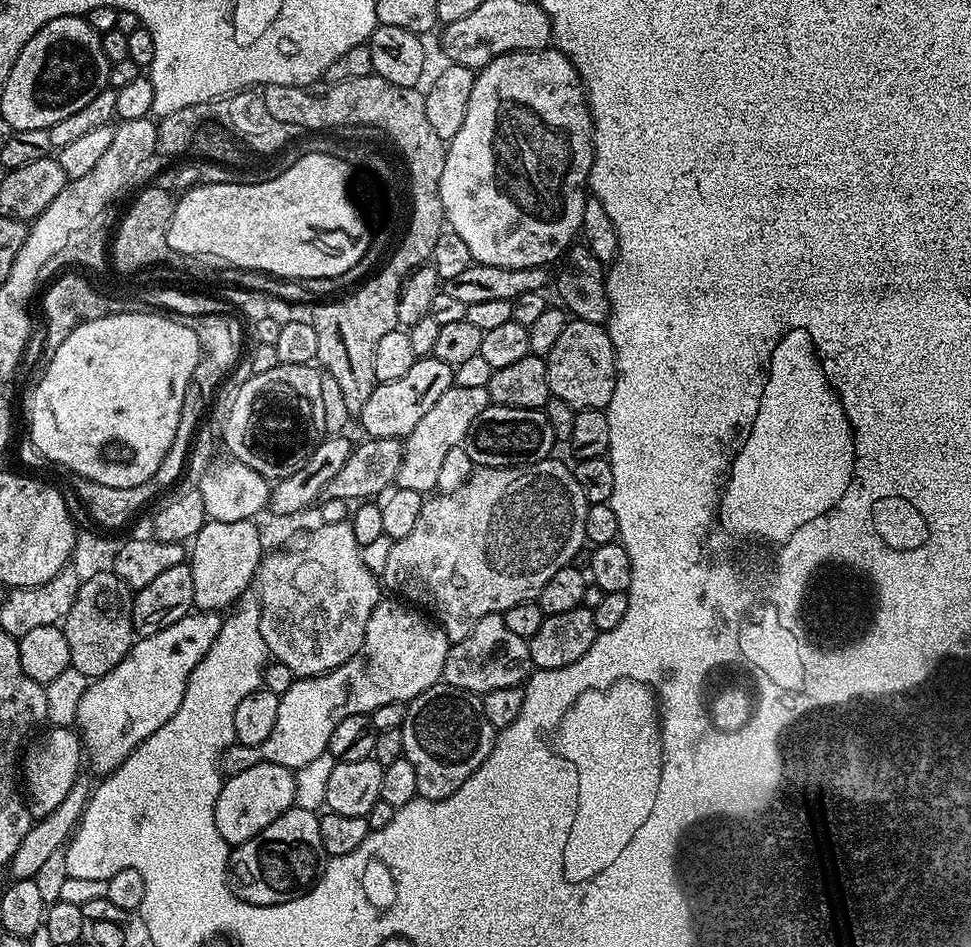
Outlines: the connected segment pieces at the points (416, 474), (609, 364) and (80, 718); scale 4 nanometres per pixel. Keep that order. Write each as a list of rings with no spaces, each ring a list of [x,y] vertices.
[[[466,386],[465,388],[451,387],[434,402],[434,410],[429,410],[422,417],[422,422],[414,426],[409,436],[403,437],[404,453],[402,462],[398,466],[395,487],[409,488],[428,494],[435,489],[438,482],[438,473],[442,467],[442,461],[449,450],[461,447],[470,430],[470,422],[482,414],[482,410],[488,408],[490,401],[488,389],[478,386]]]
[[[569,319],[554,350],[550,350],[546,363],[553,397],[568,403],[575,410],[607,409],[616,385],[616,352],[612,349],[607,331],[599,323]]]
[[[193,610],[183,616],[174,626],[166,626],[166,630],[158,630],[158,634],[141,636],[133,643],[131,650],[110,670],[110,674],[95,677],[89,683],[88,689],[76,707],[75,727],[78,729],[80,743],[83,745],[83,755],[86,764],[97,772],[97,777],[103,778],[111,774],[130,755],[143,740],[150,738],[158,726],[166,726],[170,718],[182,706],[182,694],[186,694],[186,682],[190,682],[190,674],[198,662],[210,650],[214,638],[222,623],[220,612],[202,612]]]

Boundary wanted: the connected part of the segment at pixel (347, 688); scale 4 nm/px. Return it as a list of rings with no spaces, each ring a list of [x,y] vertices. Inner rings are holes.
[[[394,598],[381,599],[370,614],[363,644],[355,656],[332,672],[296,678],[282,695],[274,734],[259,749],[264,759],[293,770],[306,766],[327,752],[330,734],[342,718],[350,714],[368,716],[386,702],[404,704],[441,683],[451,645],[440,626],[419,609]]]

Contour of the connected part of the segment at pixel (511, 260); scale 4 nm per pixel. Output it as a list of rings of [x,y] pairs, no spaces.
[[[552,46],[540,48],[537,52],[511,52],[505,56],[494,58],[486,67],[476,72],[474,90],[470,90],[470,98],[466,102],[466,118],[462,118],[462,130],[458,130],[458,134],[454,134],[454,138],[447,141],[446,147],[448,150],[446,154],[446,166],[442,166],[442,182],[440,183],[440,197],[442,198],[442,206],[444,207],[444,219],[447,227],[451,231],[456,232],[458,238],[462,238],[462,242],[466,242],[466,247],[470,250],[475,263],[485,264],[486,266],[498,266],[499,268],[544,268],[545,266],[549,266],[548,264],[554,262],[556,264],[572,248],[580,230],[580,223],[582,222],[582,210],[584,209],[586,189],[588,188],[588,175],[592,169],[594,157],[592,154],[592,115],[588,109],[588,98],[584,91],[584,84],[576,72],[576,67],[570,62],[570,58],[566,58]]]

